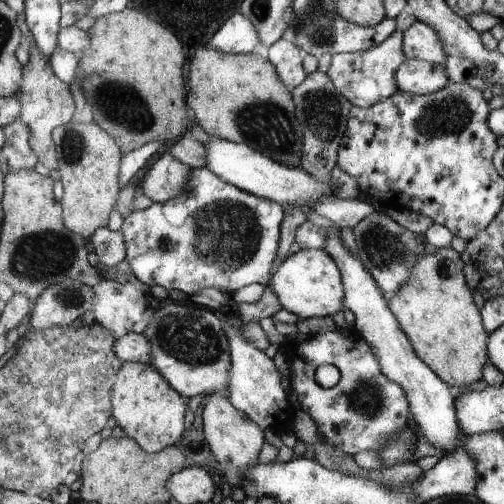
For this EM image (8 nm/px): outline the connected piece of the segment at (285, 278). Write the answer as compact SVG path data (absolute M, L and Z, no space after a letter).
M301 249L296 254L291 254L278 266L269 284L282 309L294 314L299 321L332 317L339 310L345 310L344 279L341 277L341 270L324 249Z

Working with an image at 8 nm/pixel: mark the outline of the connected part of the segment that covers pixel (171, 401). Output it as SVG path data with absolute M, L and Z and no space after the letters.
M124 362L109 394L116 423L146 452L158 453L180 442L184 434L186 404L181 394L152 365Z

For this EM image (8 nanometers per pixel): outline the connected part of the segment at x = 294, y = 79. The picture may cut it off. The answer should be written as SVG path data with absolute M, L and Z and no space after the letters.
M290 37L278 40L262 52L267 60L276 66L278 77L290 90L305 83L307 77L306 70L302 68L302 54Z

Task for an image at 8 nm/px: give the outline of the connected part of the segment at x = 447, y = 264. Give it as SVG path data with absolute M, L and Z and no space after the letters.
M426 243L425 256L413 267L410 281L388 300L405 336L412 342L418 357L446 384L458 390L483 381L485 367L490 364L488 356L488 330L484 328L478 306L474 303L468 282L465 280L464 262L461 254L452 247L438 249Z

